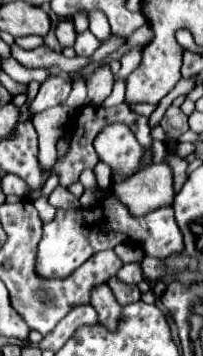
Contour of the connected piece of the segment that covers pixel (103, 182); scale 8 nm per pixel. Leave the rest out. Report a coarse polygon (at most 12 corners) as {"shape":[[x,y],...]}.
{"shape":[[102,162],[94,168],[98,188],[108,190],[110,186],[110,166]]}

